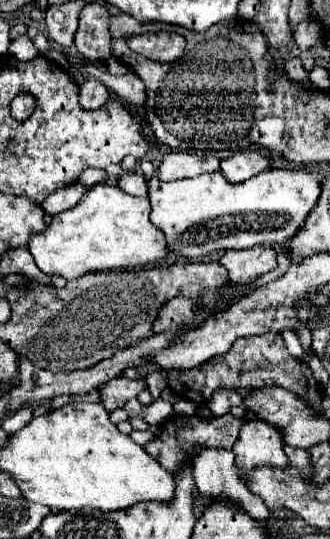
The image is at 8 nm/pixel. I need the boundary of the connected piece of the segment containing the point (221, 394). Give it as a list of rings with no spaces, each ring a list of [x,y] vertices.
[[[218,390],[212,394],[208,406],[212,410],[214,416],[222,416],[226,414],[232,406],[240,406],[242,404],[242,396],[236,392],[236,390]]]

